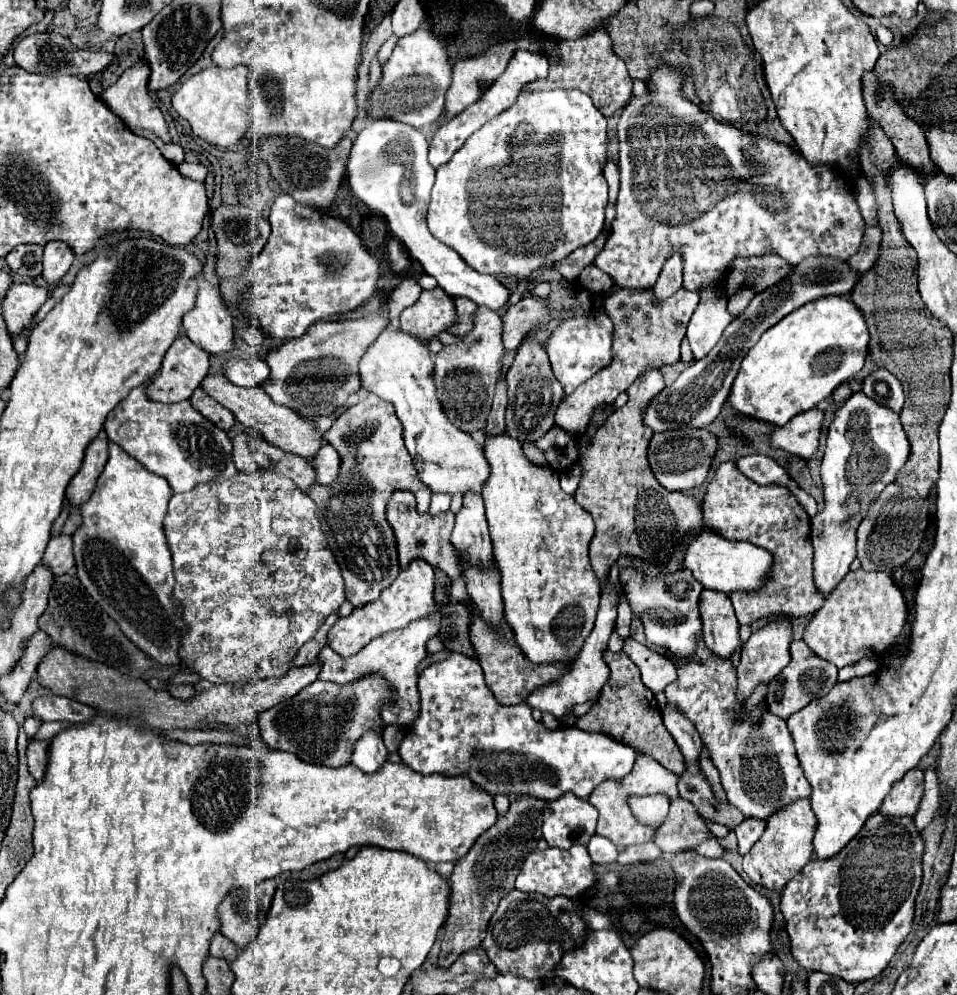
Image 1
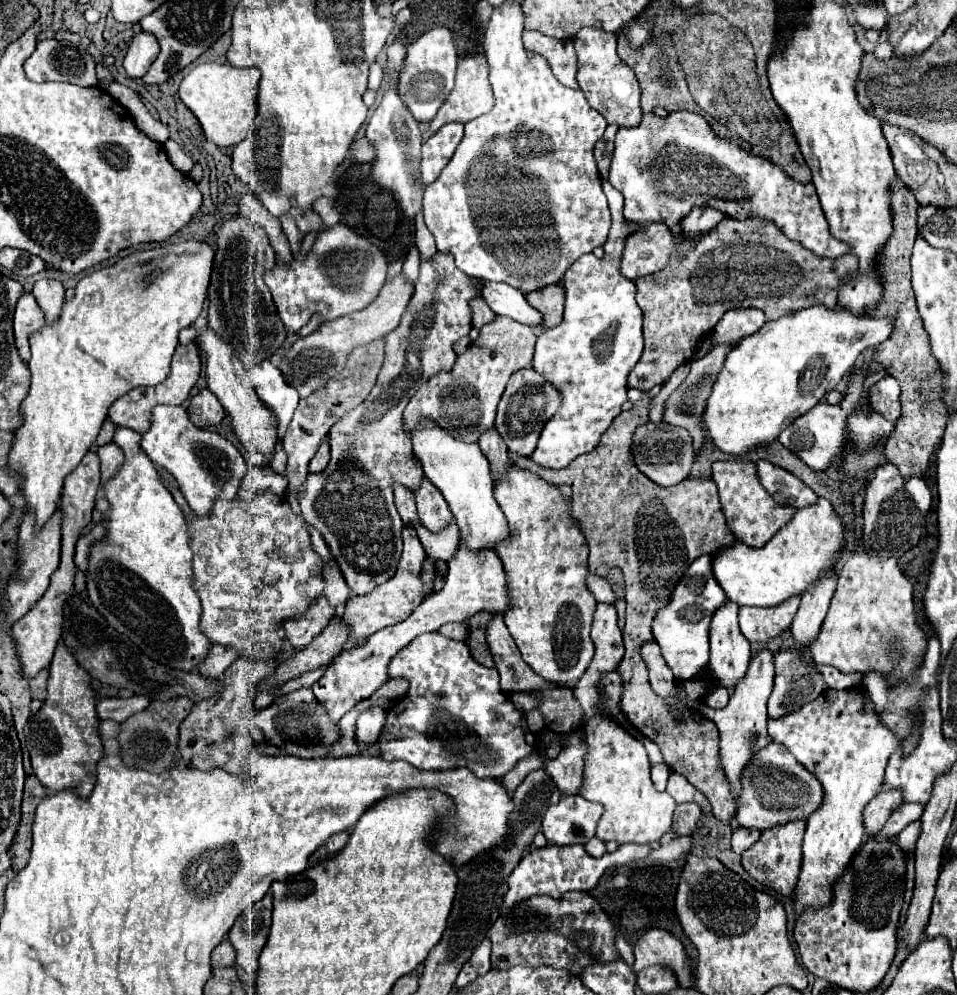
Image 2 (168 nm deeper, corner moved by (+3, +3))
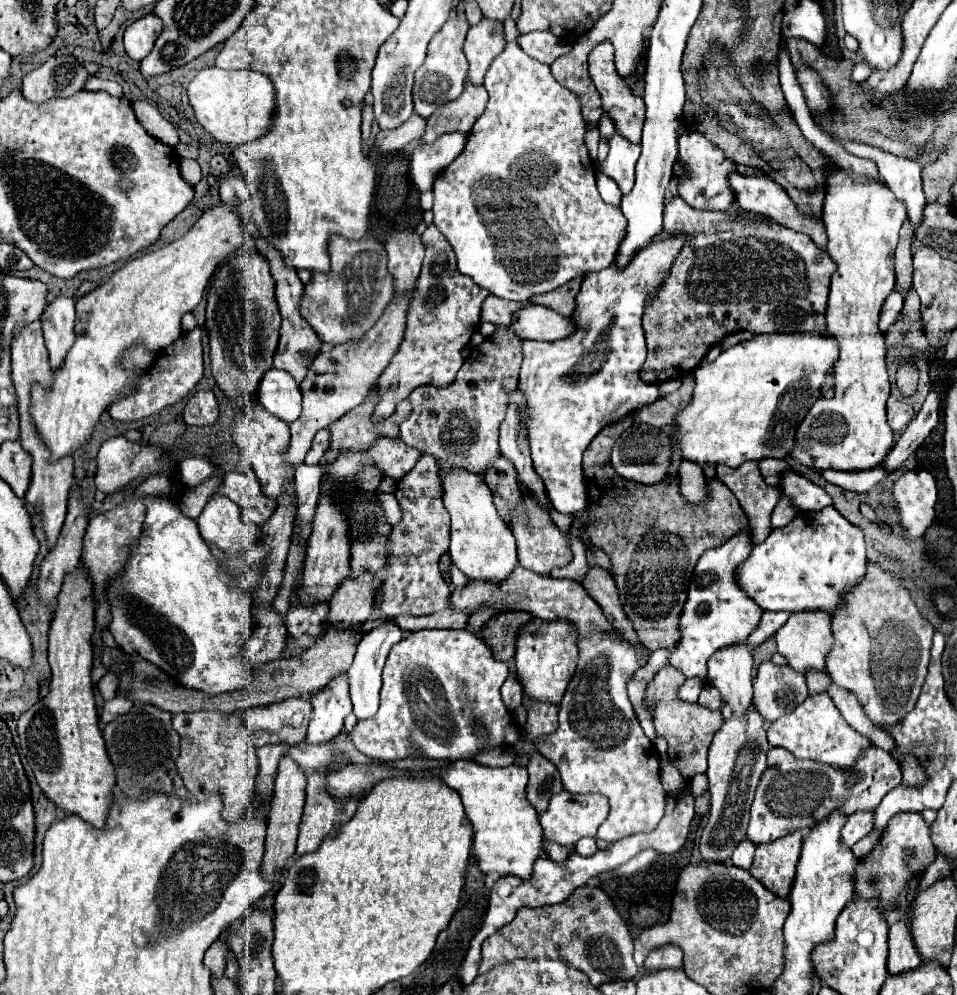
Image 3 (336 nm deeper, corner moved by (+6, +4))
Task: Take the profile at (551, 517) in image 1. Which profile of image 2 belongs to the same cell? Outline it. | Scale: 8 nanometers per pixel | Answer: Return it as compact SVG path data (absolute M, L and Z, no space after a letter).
M512 465L512 469L508 469L508 477L494 487L494 497L510 525L508 541L496 547L498 557L502 559L508 573L508 585L512 593L512 609L504 613L504 623L514 637L522 659L534 669L534 673L558 685L574 685L584 675L588 661L594 657L590 625L592 609L596 609L596 599L586 589L588 545L584 541L584 535L580 533L576 521L568 517L568 499L560 493L560 489L548 485L534 473L518 469L516 465Z

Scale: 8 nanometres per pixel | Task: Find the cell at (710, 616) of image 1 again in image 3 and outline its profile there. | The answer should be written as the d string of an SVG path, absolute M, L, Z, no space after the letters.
M733 644L733 648L717 650L707 664L707 680L719 690L733 714L743 716L753 698L753 658L747 644Z

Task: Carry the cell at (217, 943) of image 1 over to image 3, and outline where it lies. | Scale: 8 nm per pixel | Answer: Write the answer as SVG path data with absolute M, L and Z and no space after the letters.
M219 940L213 942L213 944L209 946L209 950L205 952L205 960L203 960L203 962L205 962L205 966L211 970L211 974L213 974L215 978L221 978L223 972L225 972L227 952L229 952L227 944L221 944Z

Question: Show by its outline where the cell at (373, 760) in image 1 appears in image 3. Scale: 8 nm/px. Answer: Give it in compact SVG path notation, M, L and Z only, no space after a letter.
M387 622L375 630L371 630L369 634L363 636L363 640L359 642L357 646L357 654L355 654L355 660L349 668L349 688L351 688L351 702L353 702L353 714L359 718L359 720L367 720L371 716L375 716L377 708L379 708L379 690L381 690L381 670L383 670L383 664L387 660L387 654L391 650L393 644L397 644L399 640L403 638L403 632Z

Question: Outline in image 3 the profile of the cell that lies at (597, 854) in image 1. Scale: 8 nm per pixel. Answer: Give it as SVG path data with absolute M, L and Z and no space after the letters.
M581 838L577 844L575 844L575 850L581 854L581 856L591 856L597 852L597 846L595 846L595 838Z

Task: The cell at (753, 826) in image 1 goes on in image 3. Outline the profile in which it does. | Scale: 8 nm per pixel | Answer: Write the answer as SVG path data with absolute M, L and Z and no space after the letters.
M745 838L741 844L737 844L731 860L733 860L735 866L739 866L739 868L743 868L743 870L749 870L751 860L753 860L753 852L755 852L755 844Z

